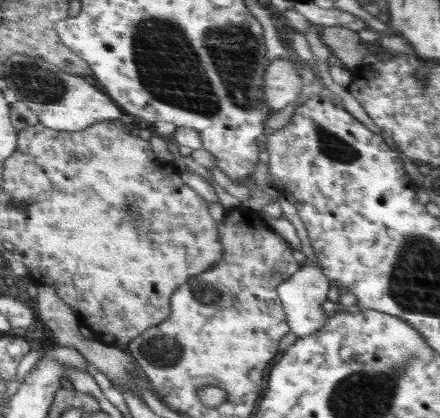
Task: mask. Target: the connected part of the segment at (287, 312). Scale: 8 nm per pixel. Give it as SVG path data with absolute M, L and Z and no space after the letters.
M304 257L300 261L300 266L290 278L282 281L276 290L278 290L278 298L282 302L282 310L284 310L284 318L290 326L290 332L295 334L297 338L304 338L314 334L316 330L322 328L329 316L322 309L322 303L326 302L329 284L326 276L322 274L318 263Z

